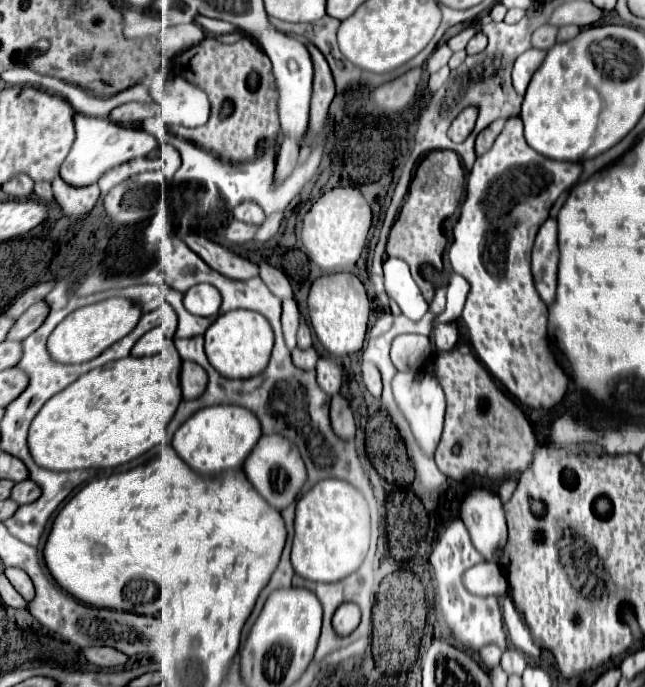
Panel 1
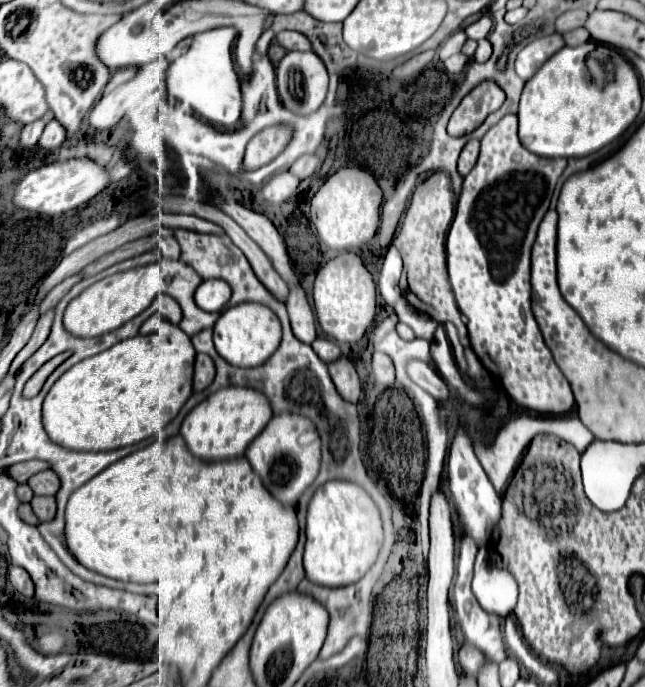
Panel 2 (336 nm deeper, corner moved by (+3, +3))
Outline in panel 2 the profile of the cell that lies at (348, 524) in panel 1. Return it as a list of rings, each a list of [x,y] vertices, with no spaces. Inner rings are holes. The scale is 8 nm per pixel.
[[[346,480],[326,482],[316,490],[308,506],[306,550],[304,550],[306,578],[314,584],[330,588],[354,584],[376,562],[382,542],[384,542],[382,520],[378,506],[370,498],[370,494],[354,482]]]

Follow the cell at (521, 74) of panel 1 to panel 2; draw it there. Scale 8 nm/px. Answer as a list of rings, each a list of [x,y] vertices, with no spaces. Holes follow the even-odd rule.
[[[560,34],[544,36],[534,42],[530,42],[516,58],[516,72],[522,80],[528,80],[534,76],[534,72],[550,58],[554,56],[560,48],[564,48],[566,42]]]

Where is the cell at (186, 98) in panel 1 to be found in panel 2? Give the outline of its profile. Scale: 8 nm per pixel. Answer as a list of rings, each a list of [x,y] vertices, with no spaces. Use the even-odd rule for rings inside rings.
[[[218,28],[194,36],[190,50],[172,62],[168,70],[168,92],[190,110],[194,110],[202,120],[210,124],[220,124],[232,130],[242,114],[242,92],[240,80],[236,80],[232,64],[232,42],[236,38],[234,28]]]

